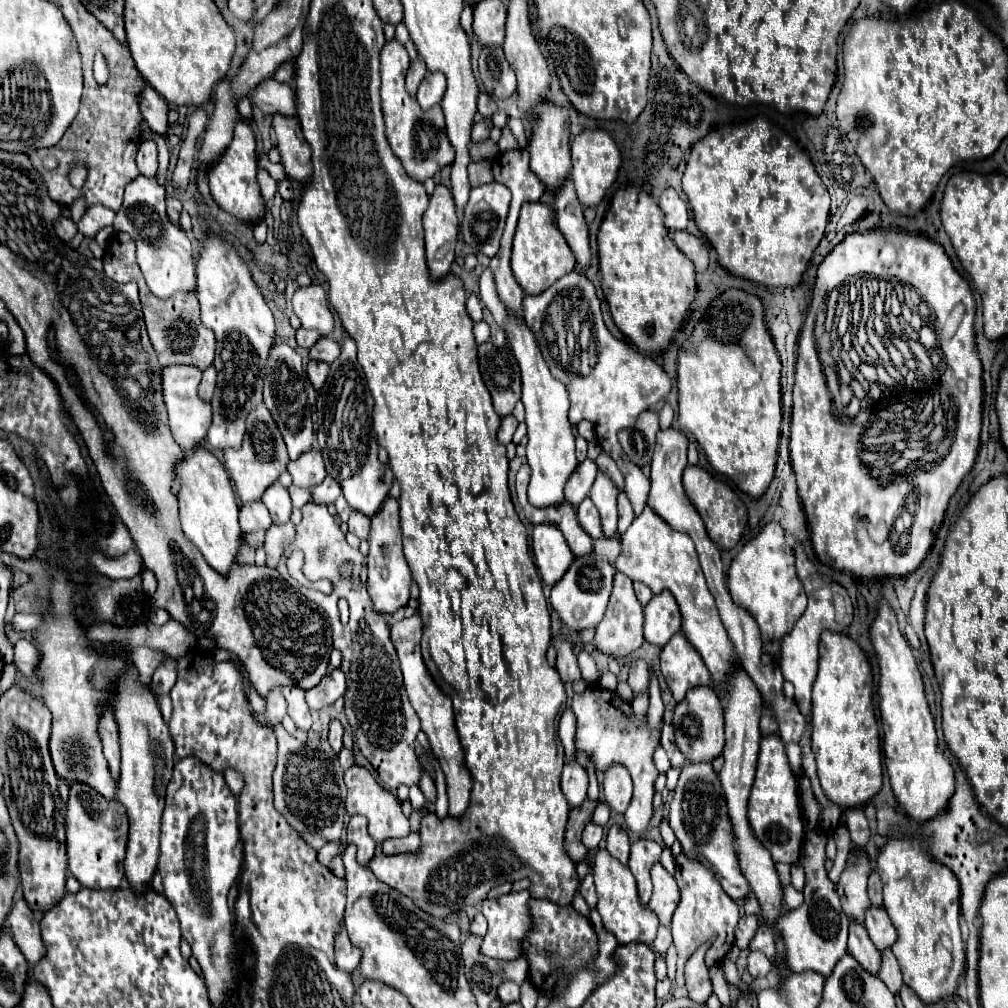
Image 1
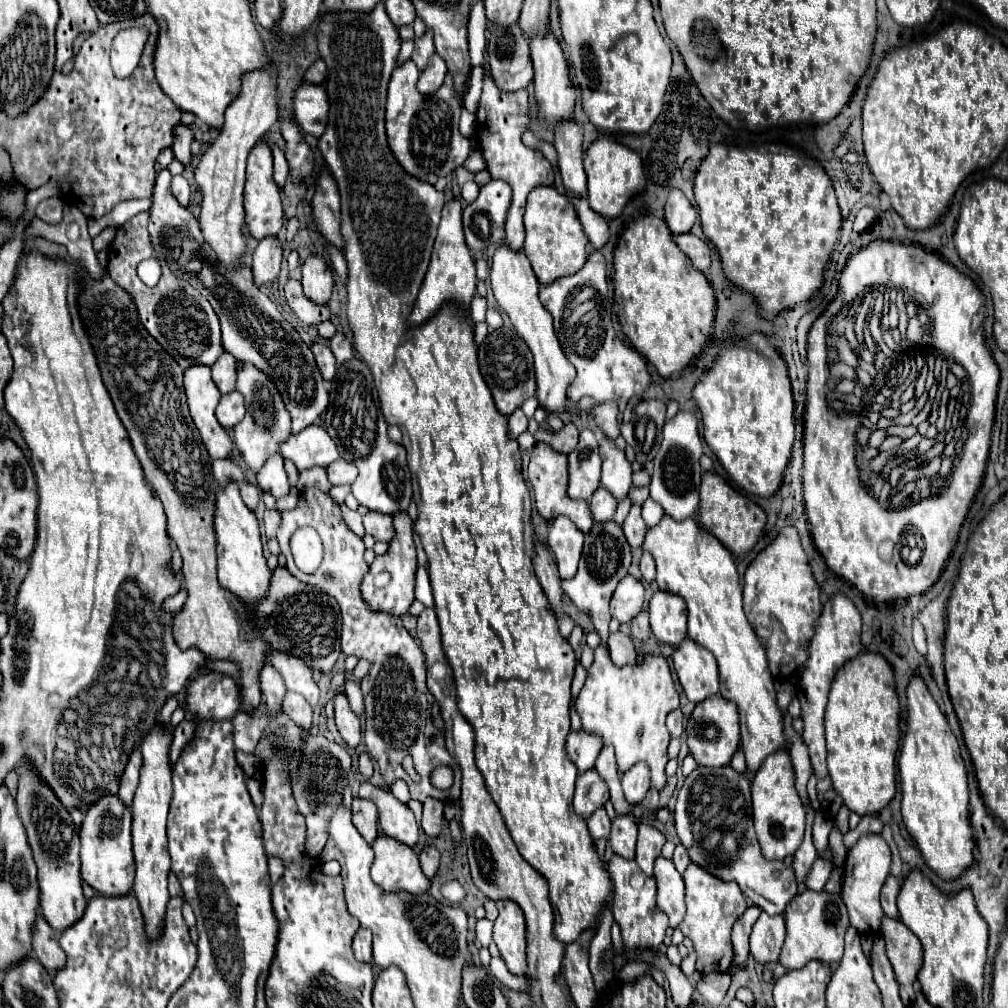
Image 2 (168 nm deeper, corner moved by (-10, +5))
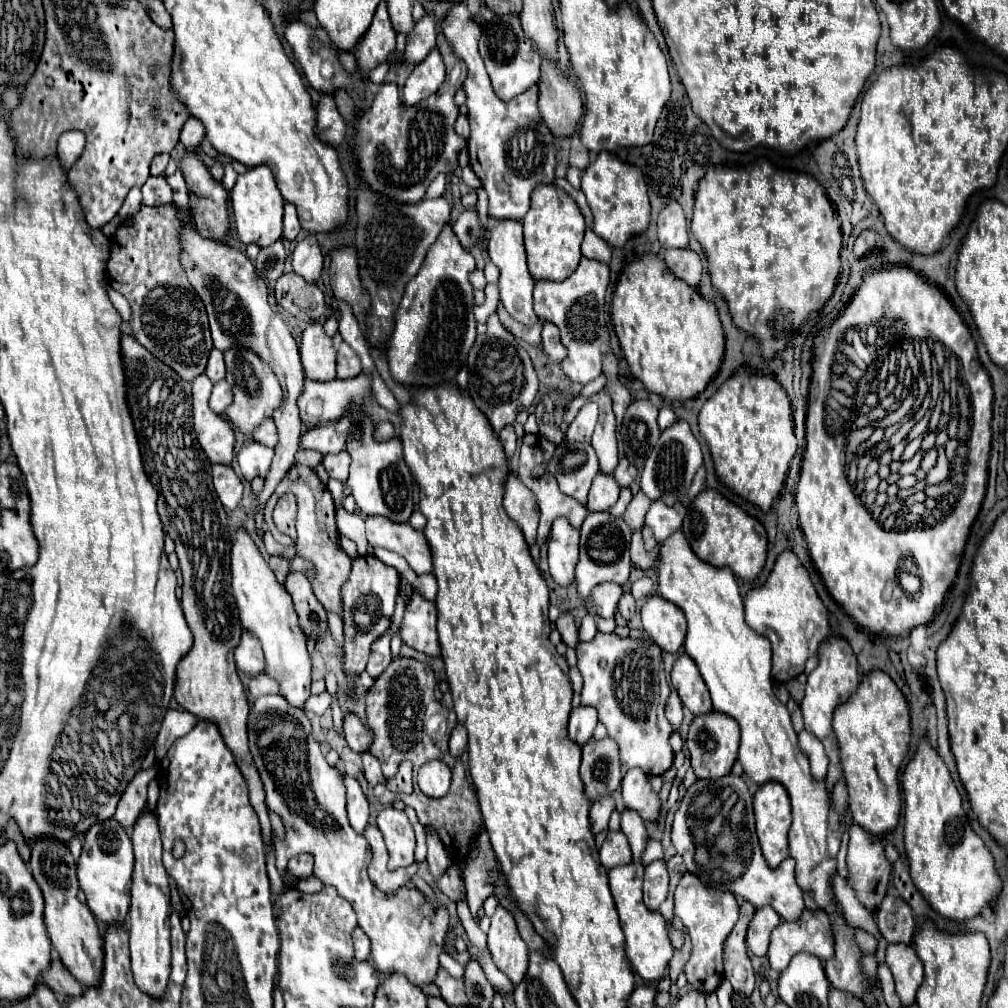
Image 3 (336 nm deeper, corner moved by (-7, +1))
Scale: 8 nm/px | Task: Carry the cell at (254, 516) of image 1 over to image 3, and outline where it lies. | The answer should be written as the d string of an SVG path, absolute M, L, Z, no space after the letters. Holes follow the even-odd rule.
M213 465L213 485L227 511L233 511L243 499L243 481L231 465Z

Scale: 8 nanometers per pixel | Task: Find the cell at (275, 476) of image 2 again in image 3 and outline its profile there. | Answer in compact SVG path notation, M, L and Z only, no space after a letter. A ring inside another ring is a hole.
M251 441L247 443L239 455L237 455L237 461L239 461L239 467L241 467L241 473L247 481L253 481L257 475L265 479L265 475L269 473L269 467L271 467L271 461L273 461L273 451L259 445L257 441Z

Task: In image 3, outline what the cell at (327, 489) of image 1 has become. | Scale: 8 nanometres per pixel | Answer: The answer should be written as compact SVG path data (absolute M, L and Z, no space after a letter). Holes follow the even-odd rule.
M341 451L337 455L331 455L331 457L323 457L323 465L329 473L329 477L333 479L339 479L339 481L345 481L347 475L349 475L349 465L351 465L351 457L347 451Z

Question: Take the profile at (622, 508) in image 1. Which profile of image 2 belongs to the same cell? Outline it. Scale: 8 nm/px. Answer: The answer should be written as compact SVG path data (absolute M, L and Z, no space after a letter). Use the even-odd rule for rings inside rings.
M632 505L622 529L624 529L624 535L630 543L630 547L640 549L642 541L644 541L644 535L646 535L646 529L648 529L642 515L640 515L640 505Z

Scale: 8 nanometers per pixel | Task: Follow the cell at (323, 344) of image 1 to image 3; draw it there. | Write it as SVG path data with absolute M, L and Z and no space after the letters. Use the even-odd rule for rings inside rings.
M341 343L337 349L337 377L351 379L351 377L357 377L359 373L361 373L359 357L347 343Z

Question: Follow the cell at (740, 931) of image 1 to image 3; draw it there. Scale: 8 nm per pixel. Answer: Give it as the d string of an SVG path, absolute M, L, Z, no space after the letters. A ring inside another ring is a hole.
M743 903L739 921L731 931L731 935L725 939L725 979L731 981L735 993L741 993L747 997L755 987L755 973L745 945L745 933L747 933L749 921L753 919L753 913L755 913L755 907L751 907L749 903Z

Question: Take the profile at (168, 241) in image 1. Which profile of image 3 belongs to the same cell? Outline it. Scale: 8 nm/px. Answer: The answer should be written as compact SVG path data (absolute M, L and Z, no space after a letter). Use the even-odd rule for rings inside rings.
M177 207L177 223L179 223L177 243L181 247L179 263L183 265L185 275L191 281L191 287L199 293L199 297L205 303L215 349L223 353L229 349L255 351L273 369L283 389L283 407L273 417L279 429L279 445L275 447L275 459L271 465L271 473L265 477L265 487L257 499L257 507L259 507L259 503L265 503L271 497L279 481L285 477L287 469L291 469L291 465L294 465L295 454L299 449L299 437L303 431L303 423L299 417L297 401L305 385L305 371L303 371L303 363L299 355L299 345L295 337L291 335L289 327L285 325L285 321L269 307L267 283L263 281L263 277L259 277L255 265L241 251L231 249L229 245L217 239L203 237L195 221L191 219L191 215L181 207Z

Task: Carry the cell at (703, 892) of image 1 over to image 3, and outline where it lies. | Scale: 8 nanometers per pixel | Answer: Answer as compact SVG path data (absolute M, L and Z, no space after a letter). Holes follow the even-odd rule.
M685 873L675 889L675 917L683 921L689 931L693 949L691 959L685 965L687 979L693 989L701 993L713 993L723 981L723 941L739 919L739 905L733 893L707 887L699 877Z

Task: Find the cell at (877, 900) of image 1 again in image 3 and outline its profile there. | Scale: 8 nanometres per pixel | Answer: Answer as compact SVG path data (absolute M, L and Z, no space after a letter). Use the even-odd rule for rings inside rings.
M885 895L877 909L877 923L887 943L911 943L915 919L911 907L897 895Z

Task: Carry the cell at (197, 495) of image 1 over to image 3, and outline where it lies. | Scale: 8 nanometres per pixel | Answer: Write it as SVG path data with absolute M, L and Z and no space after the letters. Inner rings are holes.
M237 527L231 541L231 577L233 599L239 609L241 627L253 633L265 655L265 671L281 685L281 693L293 707L303 707L311 695L311 659L307 655L307 639L297 623L297 613L287 589L275 579L269 563L263 559L259 547L249 537L245 527Z

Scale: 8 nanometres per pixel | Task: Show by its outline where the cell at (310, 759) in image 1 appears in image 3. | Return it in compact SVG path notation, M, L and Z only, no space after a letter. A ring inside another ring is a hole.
M309 853L299 855L297 859L293 859L293 861L291 861L289 871L291 871L295 877L299 877L299 879L309 877L309 875L311 875L311 871L313 871L313 855L309 855Z

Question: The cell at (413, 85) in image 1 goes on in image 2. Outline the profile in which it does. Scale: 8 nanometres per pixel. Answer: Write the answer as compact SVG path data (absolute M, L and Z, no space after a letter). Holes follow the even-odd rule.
M426 29L426 33L422 37L414 39L414 53L412 53L412 61L416 63L418 69L424 69L430 55L434 53L434 37L430 33L430 29Z

